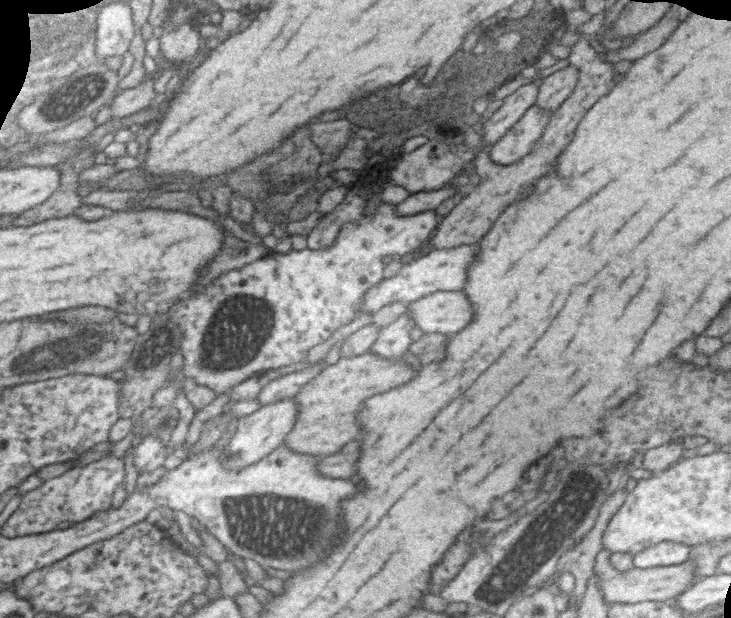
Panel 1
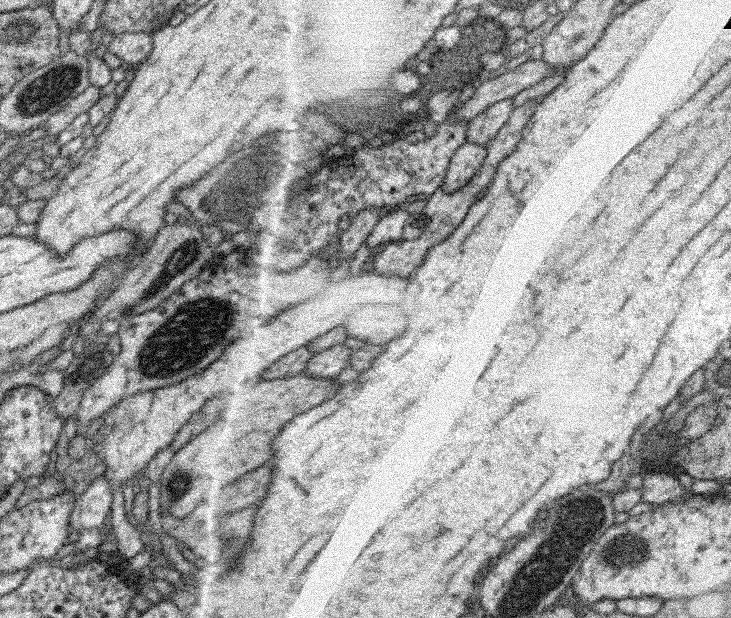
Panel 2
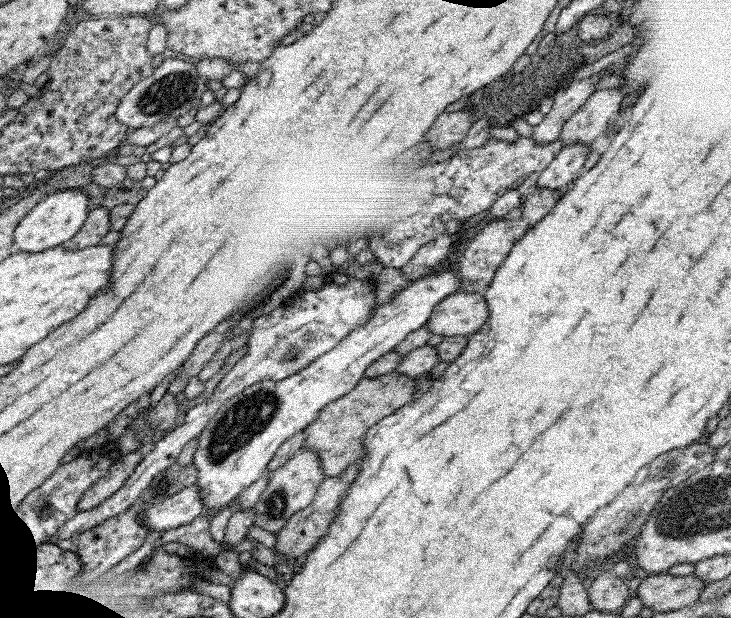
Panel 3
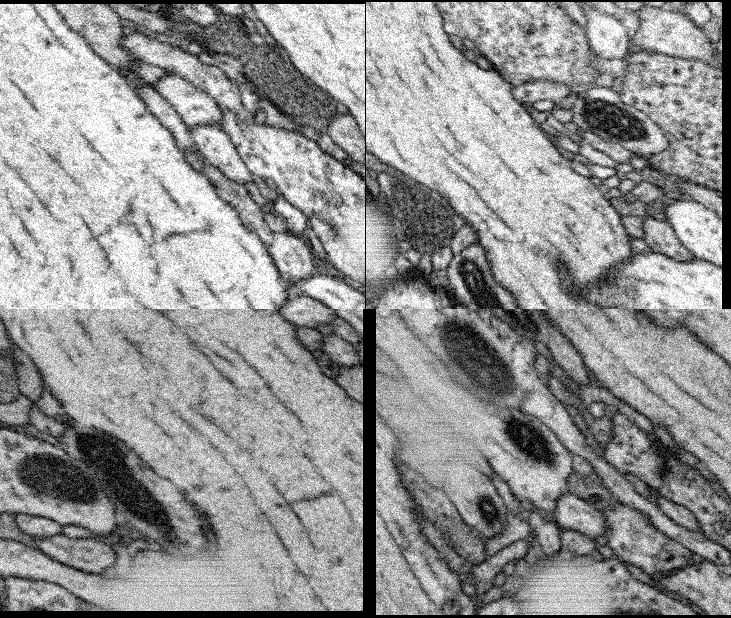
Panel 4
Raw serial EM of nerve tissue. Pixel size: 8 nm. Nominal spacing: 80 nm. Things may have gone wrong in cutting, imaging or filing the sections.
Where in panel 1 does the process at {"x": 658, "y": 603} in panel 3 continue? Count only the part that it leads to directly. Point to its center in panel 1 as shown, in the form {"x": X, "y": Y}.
{"x": 658, "y": 584}

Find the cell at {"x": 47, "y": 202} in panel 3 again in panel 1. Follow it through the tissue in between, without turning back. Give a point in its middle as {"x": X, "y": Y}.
{"x": 11, "y": 192}

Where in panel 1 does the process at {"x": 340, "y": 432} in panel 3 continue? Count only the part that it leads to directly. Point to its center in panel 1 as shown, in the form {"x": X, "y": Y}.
{"x": 329, "y": 406}

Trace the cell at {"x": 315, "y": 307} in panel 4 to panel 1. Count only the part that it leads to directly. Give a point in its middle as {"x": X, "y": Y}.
{"x": 445, "y": 312}

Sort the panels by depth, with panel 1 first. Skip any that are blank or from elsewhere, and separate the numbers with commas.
1, 2, 4, 3

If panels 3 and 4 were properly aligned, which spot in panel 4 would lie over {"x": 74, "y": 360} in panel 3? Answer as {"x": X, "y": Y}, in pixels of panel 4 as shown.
{"x": 702, "y": 387}

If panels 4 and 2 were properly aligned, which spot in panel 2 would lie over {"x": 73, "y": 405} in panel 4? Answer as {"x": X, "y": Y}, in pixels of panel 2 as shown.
{"x": 608, "y": 469}

